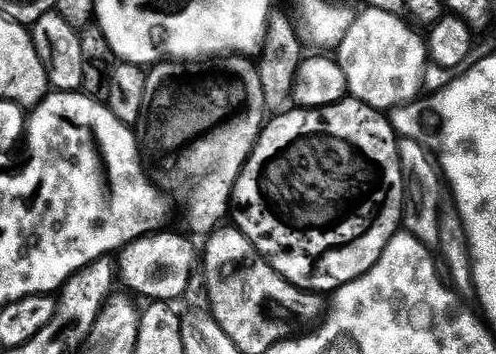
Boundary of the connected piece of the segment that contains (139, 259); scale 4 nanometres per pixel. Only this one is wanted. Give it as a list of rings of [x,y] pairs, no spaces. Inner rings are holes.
[[[155,232],[144,236],[127,247],[121,248],[116,261],[117,276],[129,292],[155,302],[173,302],[183,298],[188,277],[196,261],[191,238],[186,239],[178,233]],[[140,294],[140,295],[139,295]]]

